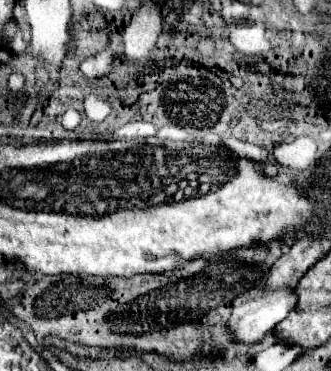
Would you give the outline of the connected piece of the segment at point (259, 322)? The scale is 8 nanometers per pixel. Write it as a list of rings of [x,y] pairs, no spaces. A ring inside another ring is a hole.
[[[282,286],[266,290],[258,298],[236,306],[230,318],[230,332],[238,342],[258,342],[268,330],[274,330],[290,314],[296,300],[294,288]]]

